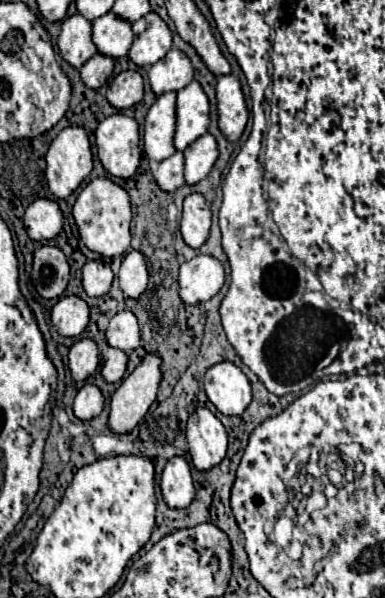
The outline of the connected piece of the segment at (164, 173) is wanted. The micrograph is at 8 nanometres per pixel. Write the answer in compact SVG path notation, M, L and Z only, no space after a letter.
M177 150L173 156L159 162L155 166L153 176L155 176L159 188L165 190L165 192L175 192L179 186L183 186L185 184L185 178L183 178L183 152Z

